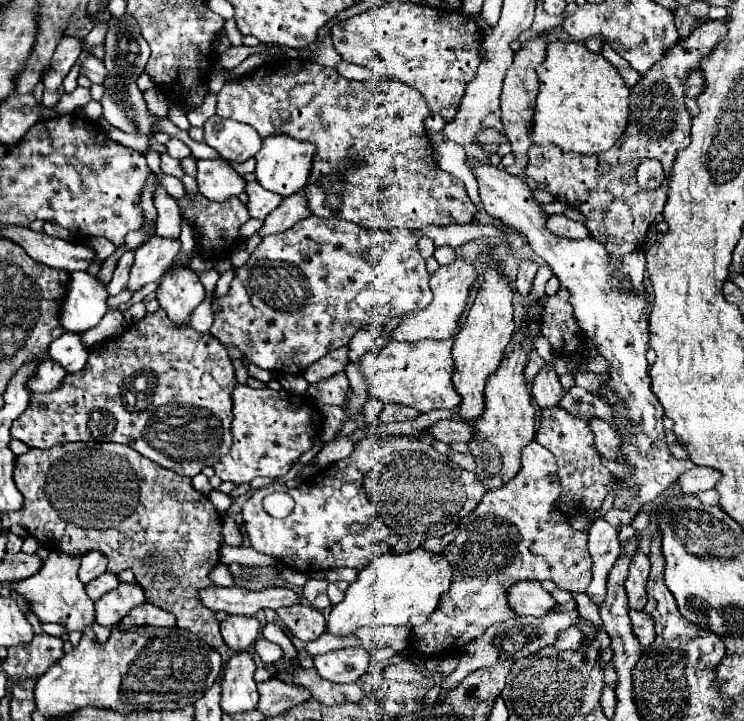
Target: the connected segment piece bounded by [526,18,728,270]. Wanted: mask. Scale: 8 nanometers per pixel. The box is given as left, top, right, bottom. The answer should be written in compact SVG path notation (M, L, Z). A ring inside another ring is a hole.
M728 18L722 20L706 20L702 26L694 28L694 32L686 38L680 40L660 62L656 62L636 86L630 88L630 118L628 126L622 134L622 138L608 150L596 156L584 156L584 154L572 154L564 152L558 146L532 146L528 150L528 166L526 166L526 176L534 178L536 182L544 182L546 190L554 196L566 198L566 202L580 210L586 216L586 228L590 230L592 238L604 244L608 250L608 260L612 262L612 270L622 266L622 258L630 252L636 252L644 246L646 242L646 230L648 226L656 220L658 214L662 214L666 200L668 200L668 178L671 174L672 162L676 160L676 154L684 150L690 142L690 122L692 116L684 104L686 94L684 94L684 82L688 80L688 74L692 70L700 70L700 62L716 48L720 38L728 32ZM644 158L658 158L664 166L665 180L656 190L642 190L636 180L634 180L634 168L644 160Z

